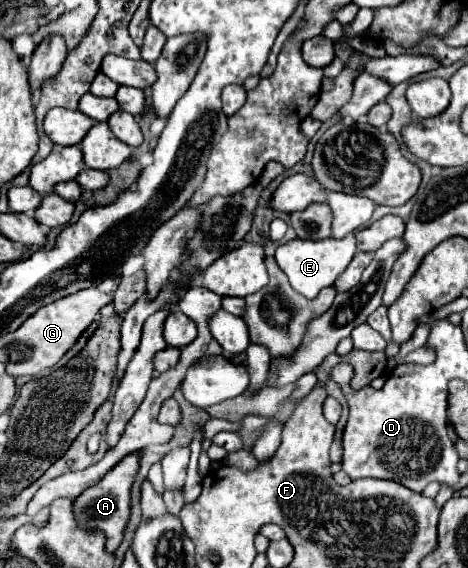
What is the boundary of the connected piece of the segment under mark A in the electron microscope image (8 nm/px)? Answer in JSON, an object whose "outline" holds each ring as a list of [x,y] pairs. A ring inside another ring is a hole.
{"outline":[[[130,454],[130,456],[122,458],[106,476],[102,476],[102,480],[98,480],[98,484],[86,488],[86,492],[82,492],[78,498],[74,498],[72,512],[74,512],[78,526],[88,532],[96,532],[96,530],[104,532],[106,552],[114,552],[122,540],[122,532],[124,532],[128,516],[130,516],[130,486],[132,486],[132,478],[134,478],[136,470],[138,470],[138,454]]]}

